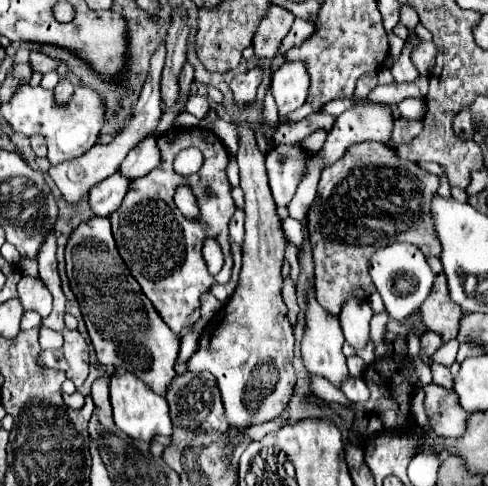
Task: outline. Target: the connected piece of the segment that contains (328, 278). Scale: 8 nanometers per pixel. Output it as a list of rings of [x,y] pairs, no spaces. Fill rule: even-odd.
[[[362,142],[354,144],[346,150],[346,154],[332,166],[322,172],[318,182],[318,194],[314,204],[308,210],[308,232],[310,244],[314,252],[316,268],[322,268],[322,306],[330,310],[330,314],[338,316],[343,304],[350,298],[366,300],[376,292],[370,274],[368,274],[368,258],[386,244],[392,242],[412,242],[416,244],[424,256],[440,256],[442,246],[432,230],[430,216],[430,200],[438,190],[438,176],[422,170],[418,164],[402,160],[396,152],[380,142]]]

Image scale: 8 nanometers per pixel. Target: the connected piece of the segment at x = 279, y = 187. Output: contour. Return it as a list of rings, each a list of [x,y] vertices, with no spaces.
[[[280,144],[266,154],[270,190],[278,206],[288,206],[310,156],[298,144]]]

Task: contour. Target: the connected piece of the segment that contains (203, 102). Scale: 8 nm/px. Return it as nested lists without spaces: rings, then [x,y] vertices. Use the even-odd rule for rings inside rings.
[[[190,96],[186,110],[190,114],[194,114],[196,118],[202,118],[202,116],[206,116],[206,112],[210,112],[210,102],[206,96]]]

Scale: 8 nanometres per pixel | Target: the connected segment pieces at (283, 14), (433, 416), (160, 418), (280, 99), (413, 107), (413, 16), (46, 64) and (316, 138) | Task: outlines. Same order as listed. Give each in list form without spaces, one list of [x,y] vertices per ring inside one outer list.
[[[272,4],[270,14],[260,22],[258,32],[254,36],[252,46],[254,46],[256,56],[270,60],[278,52],[280,40],[290,32],[292,22],[294,22],[294,16],[288,10]]]
[[[428,384],[426,392],[426,412],[430,416],[430,424],[440,438],[458,438],[466,430],[466,412],[462,410],[458,396],[452,390],[440,388],[436,384]]]
[[[118,372],[112,376],[110,382],[110,400],[114,408],[114,422],[116,426],[130,434],[134,440],[150,442],[154,436],[170,436],[172,434],[172,422],[168,416],[168,404],[164,396],[158,396],[148,384],[142,384],[134,374],[130,372]]]
[[[286,62],[272,78],[272,94],[280,114],[290,114],[306,102],[310,76],[302,62]]]
[[[408,98],[398,103],[398,109],[402,117],[410,120],[423,118],[425,103],[423,99]]]
[[[408,4],[402,6],[402,10],[400,10],[400,22],[402,22],[404,26],[408,26],[408,30],[410,30],[410,36],[408,36],[408,38],[416,36],[414,26],[420,22],[420,18],[418,18],[418,14],[416,14],[416,10],[414,10],[412,6],[408,6]]]
[[[30,52],[29,62],[32,72],[40,72],[40,74],[56,70],[61,65],[60,61],[40,54],[40,52]]]
[[[317,130],[305,138],[300,144],[308,154],[314,156],[321,150],[326,138],[327,132],[325,130]]]

